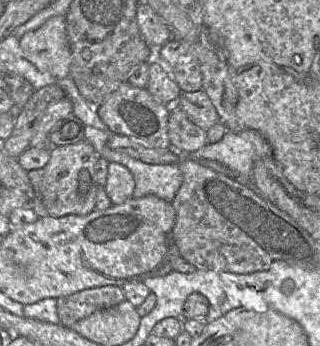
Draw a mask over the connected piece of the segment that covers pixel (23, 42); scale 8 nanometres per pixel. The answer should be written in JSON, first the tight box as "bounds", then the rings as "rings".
{"bounds":[19,16,71,79],"rings":[[[65,16],[49,18],[38,29],[26,32],[19,42],[26,59],[38,70],[60,79],[69,76],[71,49]]]}

